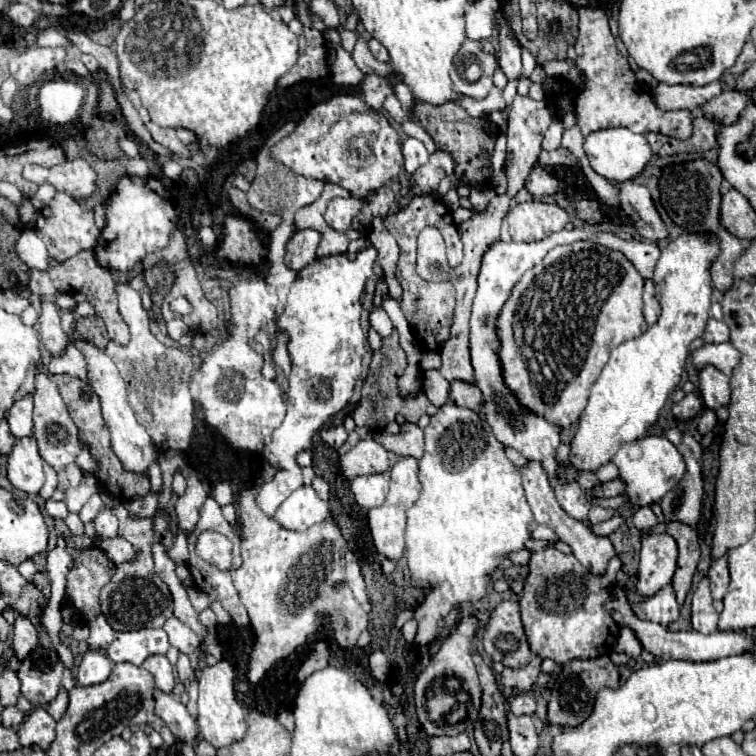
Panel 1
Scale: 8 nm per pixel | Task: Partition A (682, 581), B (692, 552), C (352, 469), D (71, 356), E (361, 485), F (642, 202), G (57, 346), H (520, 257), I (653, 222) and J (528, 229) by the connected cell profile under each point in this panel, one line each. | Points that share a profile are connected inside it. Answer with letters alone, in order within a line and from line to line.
A B
C
D
E
F I
G
H
J

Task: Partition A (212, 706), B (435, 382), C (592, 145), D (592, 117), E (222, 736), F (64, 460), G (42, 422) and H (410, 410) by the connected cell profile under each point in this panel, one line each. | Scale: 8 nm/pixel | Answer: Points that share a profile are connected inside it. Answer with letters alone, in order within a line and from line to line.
A E
B
C
D
F G
H

